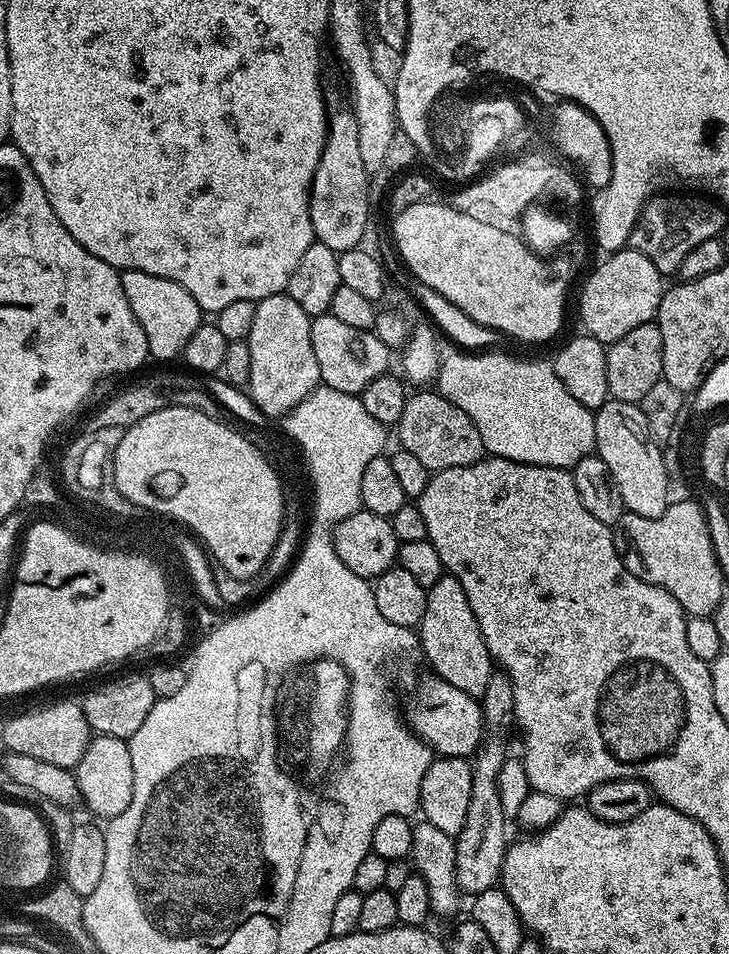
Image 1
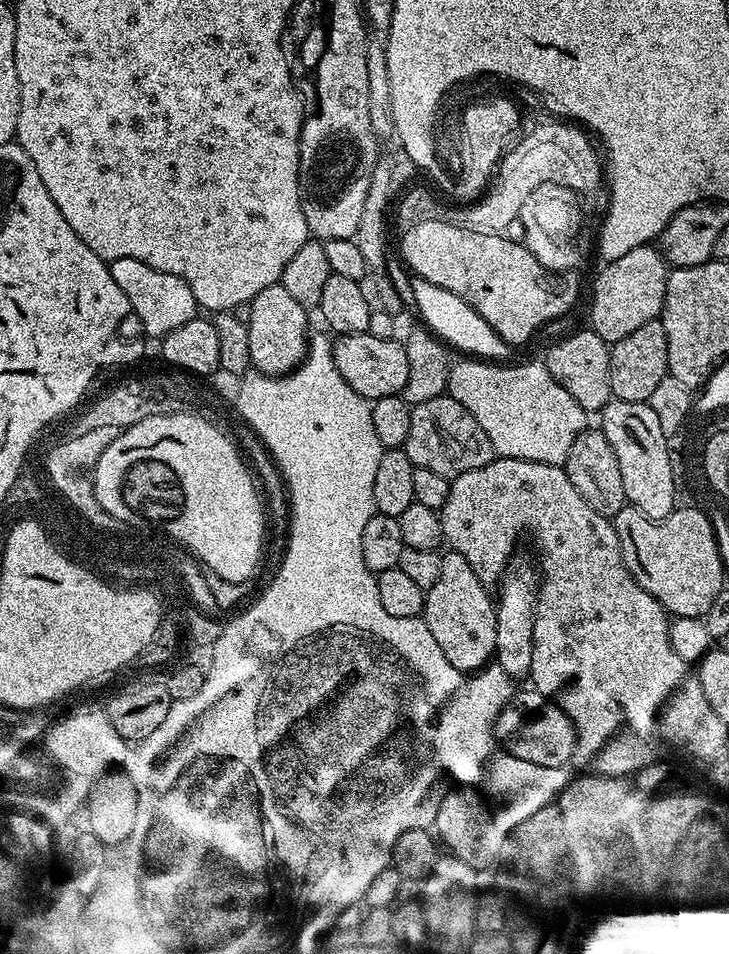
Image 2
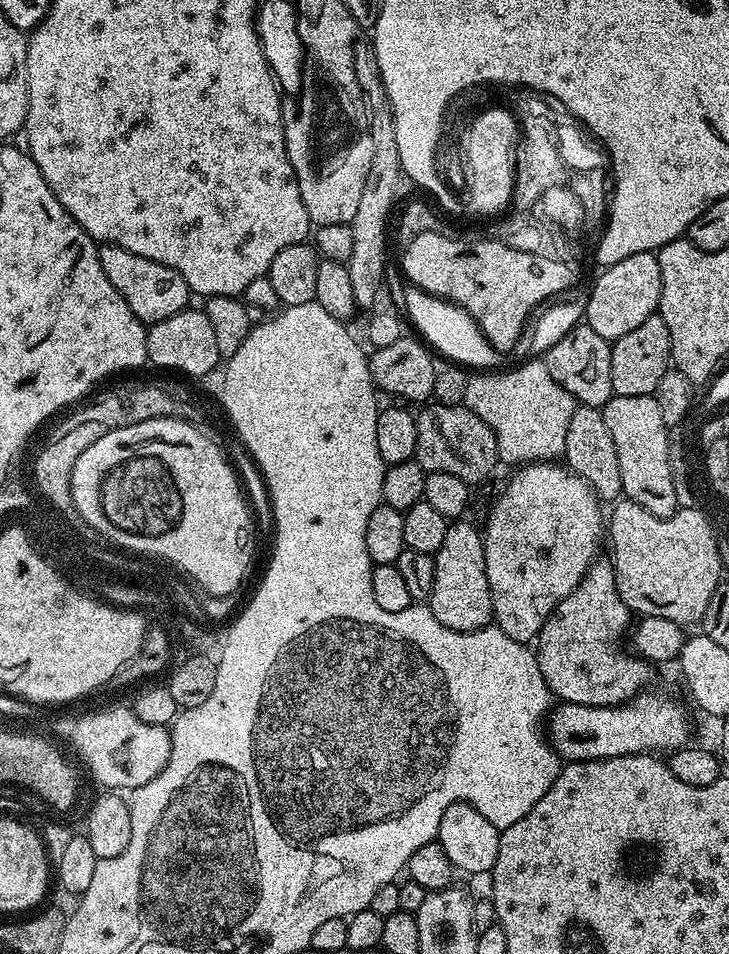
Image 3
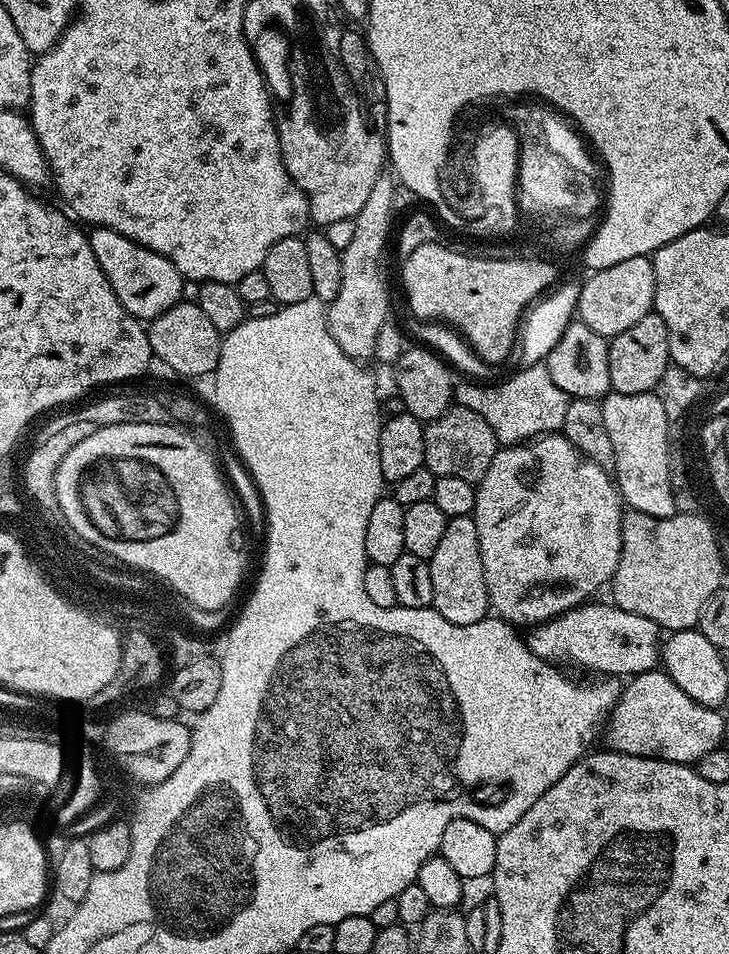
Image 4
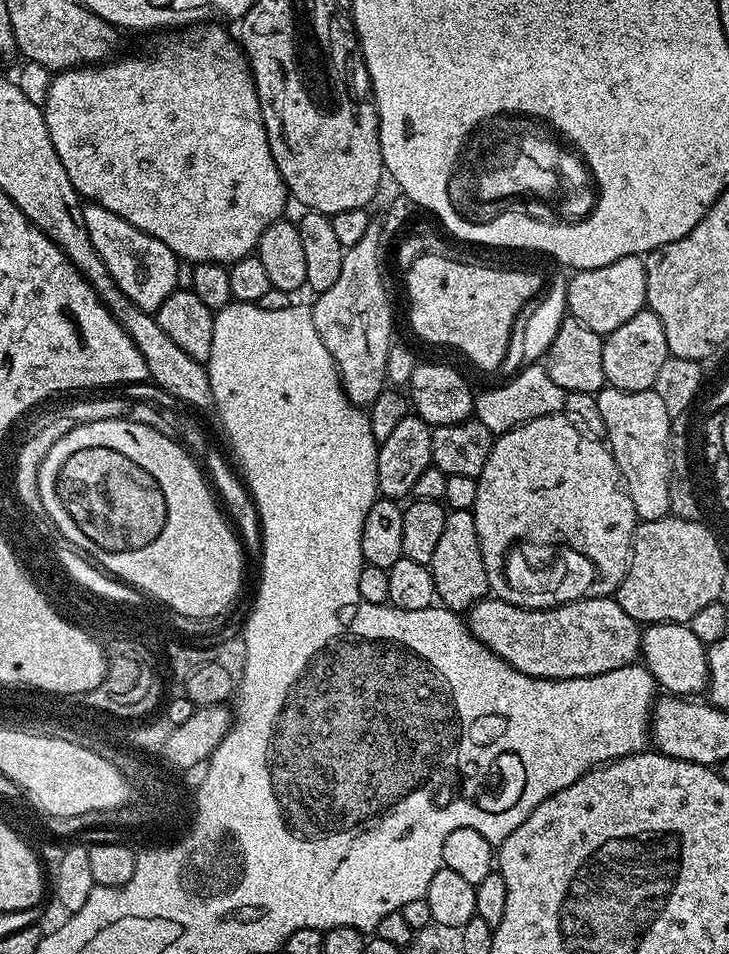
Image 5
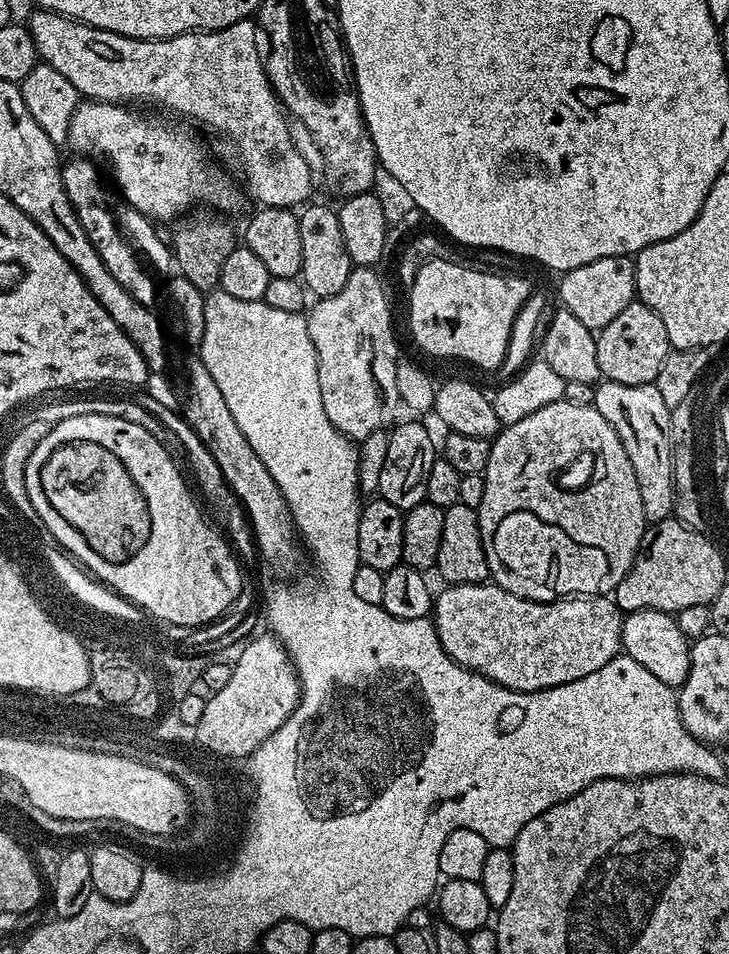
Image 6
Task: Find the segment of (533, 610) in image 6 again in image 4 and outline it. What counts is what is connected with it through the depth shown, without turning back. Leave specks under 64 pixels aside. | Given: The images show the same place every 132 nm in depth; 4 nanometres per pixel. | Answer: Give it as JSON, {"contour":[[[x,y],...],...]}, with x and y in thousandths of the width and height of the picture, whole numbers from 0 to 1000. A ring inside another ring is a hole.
{"contour":[[[802,631],[781,642],[734,655],[722,667],[724,680],[750,696],[786,692],[812,704],[834,711],[866,711],[896,703],[908,692],[908,660],[881,644],[864,644],[838,631]]]}

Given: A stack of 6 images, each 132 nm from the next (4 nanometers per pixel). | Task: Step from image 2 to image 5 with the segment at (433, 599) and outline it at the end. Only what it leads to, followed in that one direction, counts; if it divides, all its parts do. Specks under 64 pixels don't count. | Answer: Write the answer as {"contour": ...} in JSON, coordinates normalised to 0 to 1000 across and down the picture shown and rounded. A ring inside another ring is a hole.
{"contour":[[[619,535],[613,538],[612,551],[606,551],[606,561],[601,573],[595,575],[590,594],[598,615],[598,629],[627,644],[641,643],[656,630],[671,624],[667,593],[661,589],[661,572],[656,568],[656,556],[650,551],[646,535]]]}

